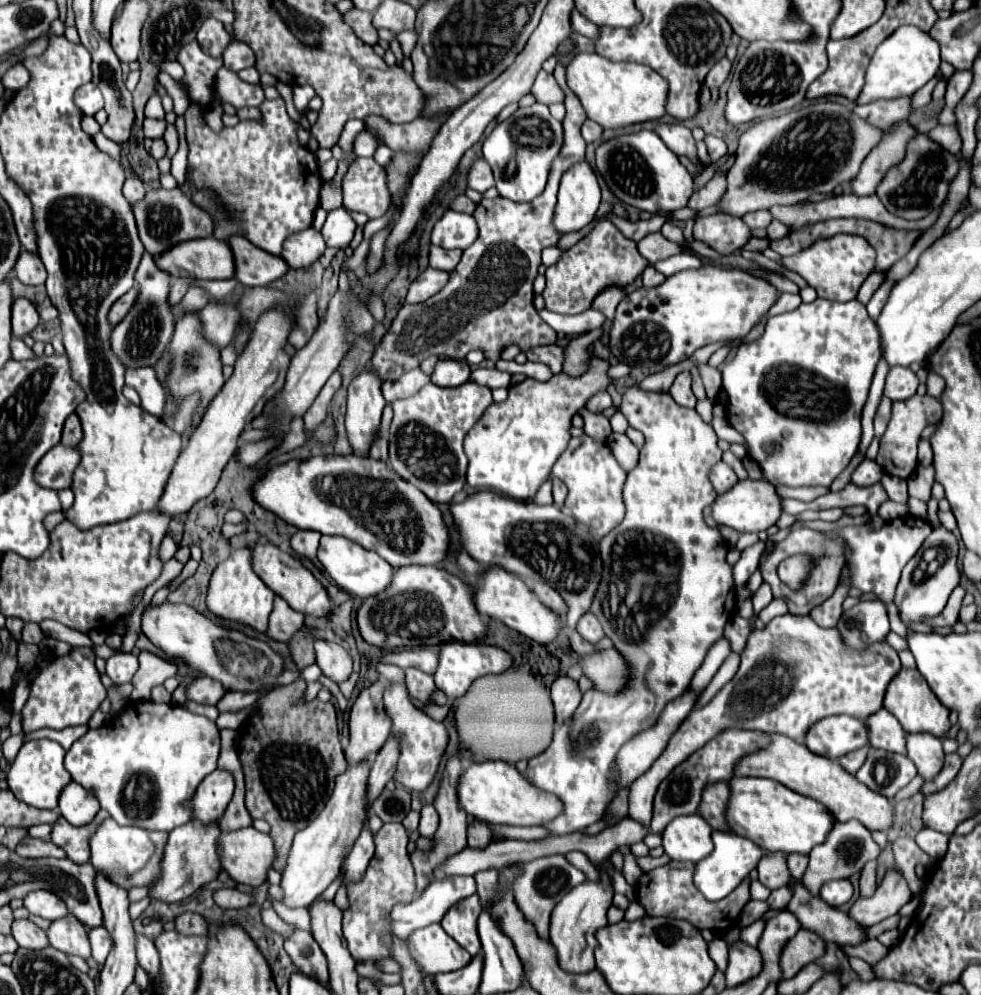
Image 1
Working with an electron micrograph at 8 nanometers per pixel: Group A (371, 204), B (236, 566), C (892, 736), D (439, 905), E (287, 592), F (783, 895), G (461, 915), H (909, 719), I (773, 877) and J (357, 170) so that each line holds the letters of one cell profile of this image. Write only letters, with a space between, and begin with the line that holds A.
A J
B
C
D
E
F
G
H
I

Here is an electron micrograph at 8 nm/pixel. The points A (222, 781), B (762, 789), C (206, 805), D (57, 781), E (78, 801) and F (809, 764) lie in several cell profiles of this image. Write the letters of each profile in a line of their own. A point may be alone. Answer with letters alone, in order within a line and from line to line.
A C
B
D
E
F

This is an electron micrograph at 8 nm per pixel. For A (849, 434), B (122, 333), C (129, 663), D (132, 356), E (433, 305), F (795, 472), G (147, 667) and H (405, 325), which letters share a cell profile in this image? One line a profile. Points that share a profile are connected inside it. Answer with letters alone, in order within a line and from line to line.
A F
B D
C
E H
G

